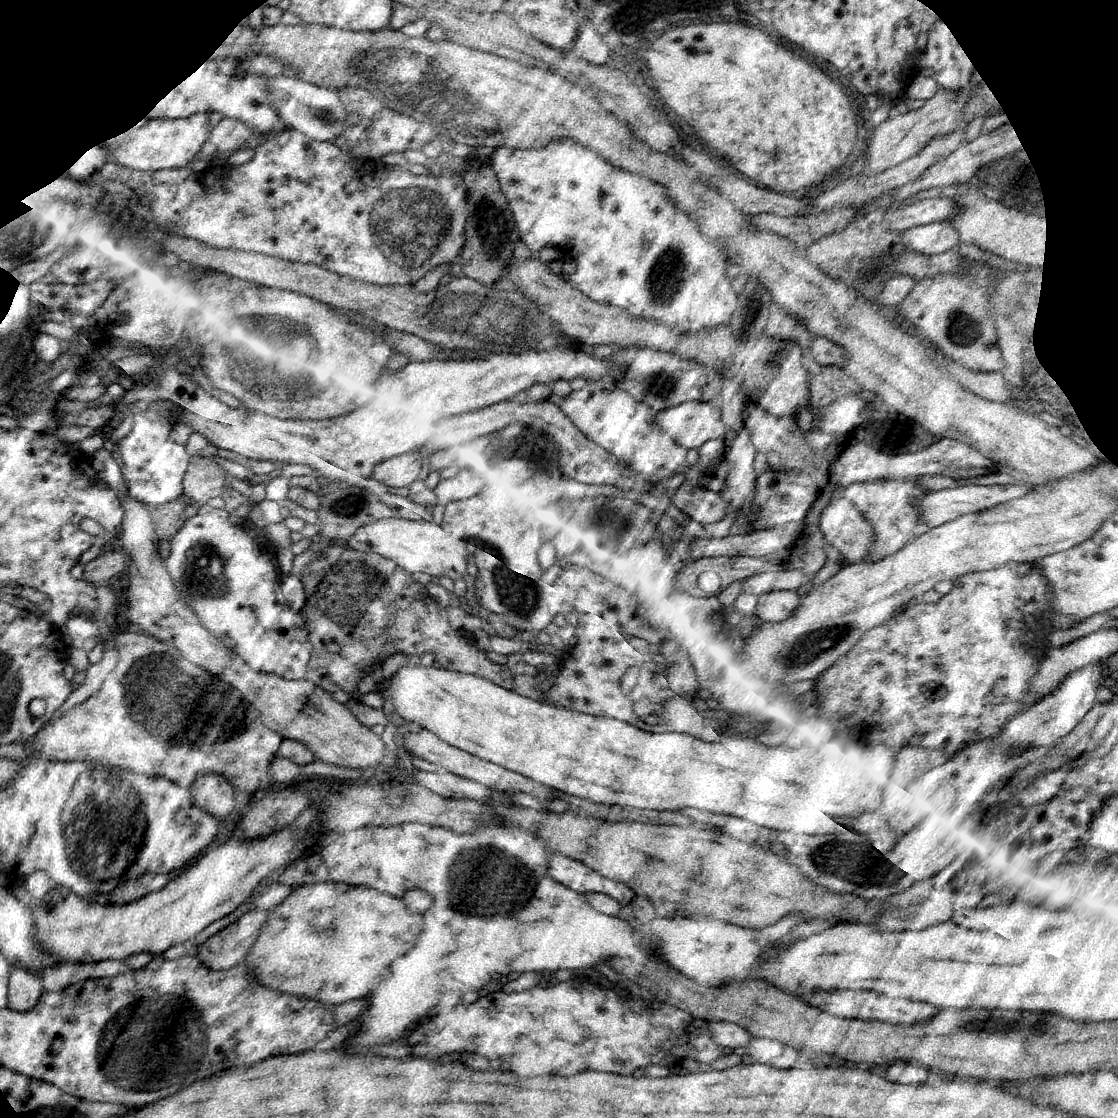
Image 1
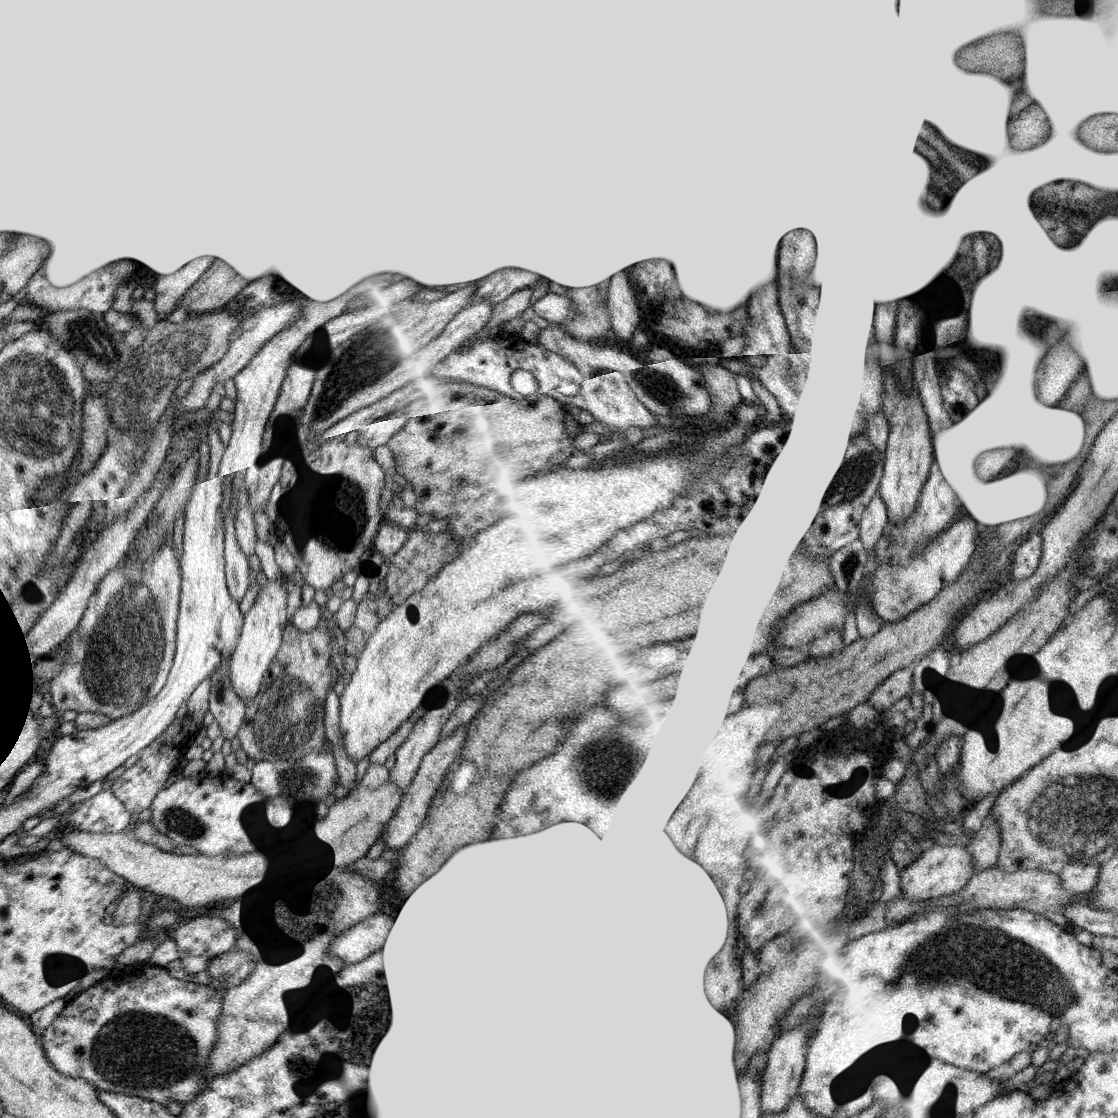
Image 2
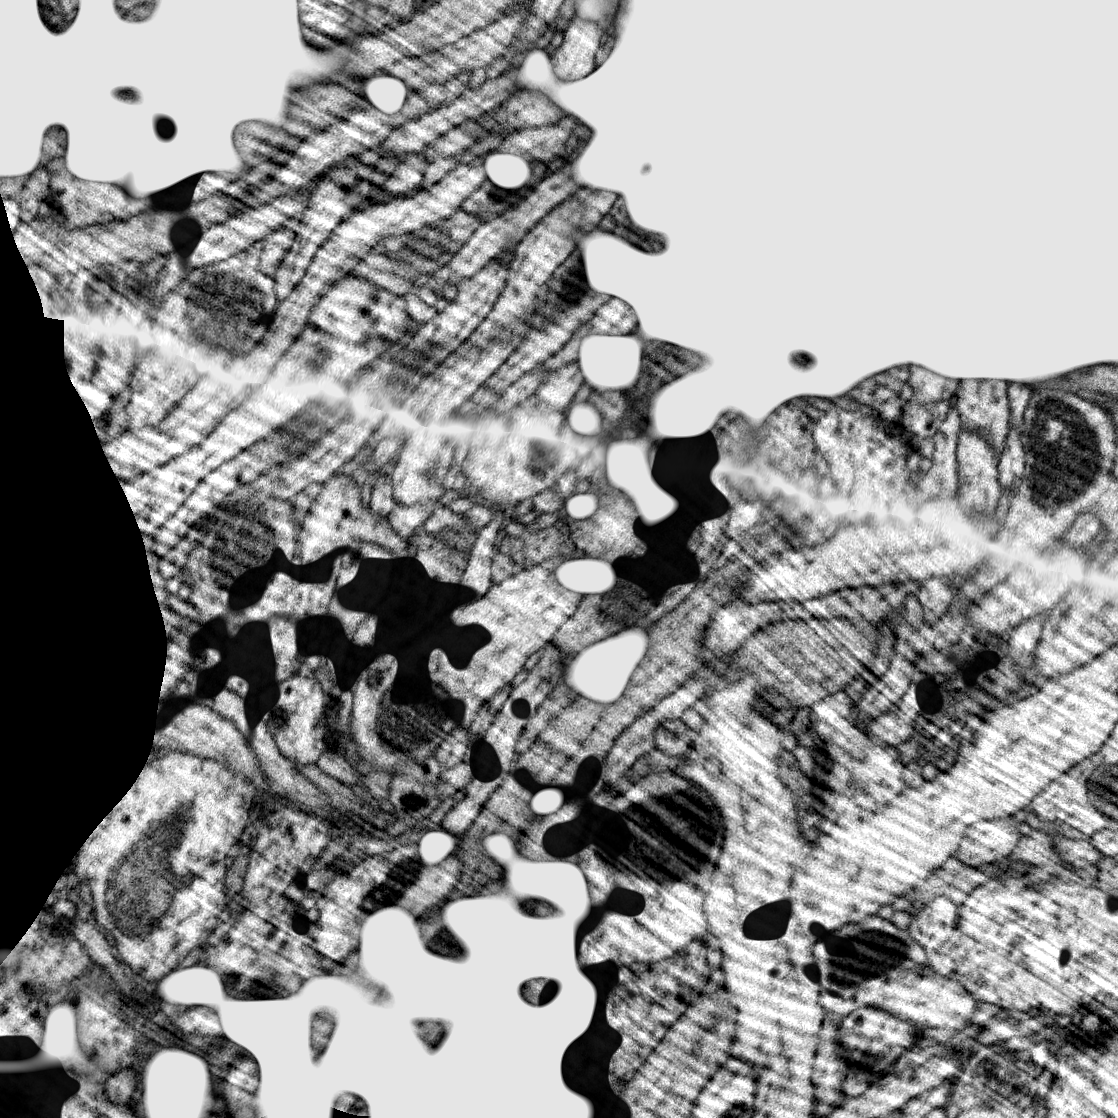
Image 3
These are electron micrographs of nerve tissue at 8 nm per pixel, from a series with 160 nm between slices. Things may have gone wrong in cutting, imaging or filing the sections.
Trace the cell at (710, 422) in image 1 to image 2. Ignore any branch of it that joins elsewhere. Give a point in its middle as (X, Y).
(260, 383)

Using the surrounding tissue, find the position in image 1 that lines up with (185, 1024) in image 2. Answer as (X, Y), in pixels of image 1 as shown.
(21, 698)

